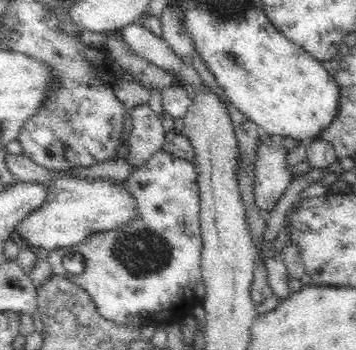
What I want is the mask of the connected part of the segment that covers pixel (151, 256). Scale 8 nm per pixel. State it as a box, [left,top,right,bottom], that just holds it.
[47,150,204,333]

